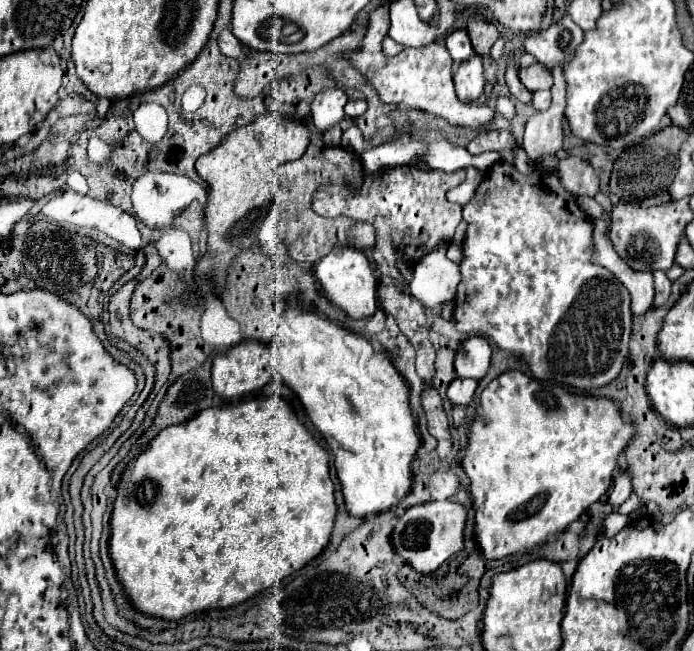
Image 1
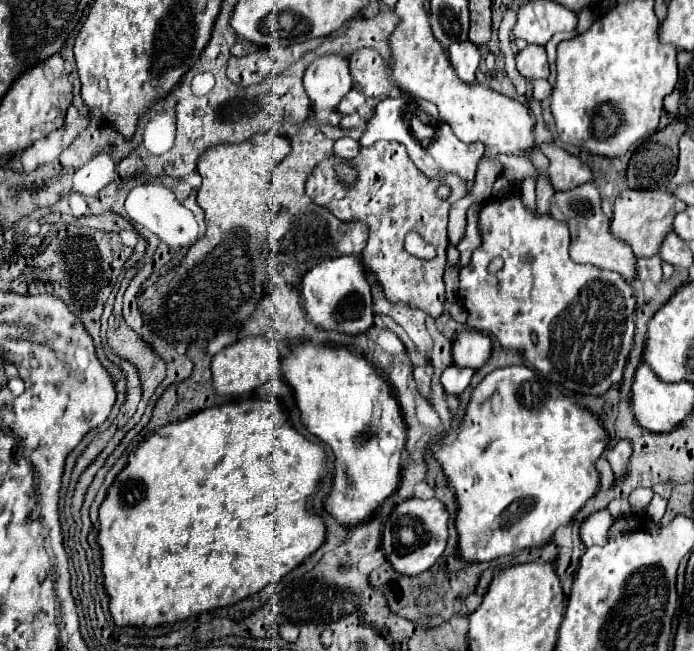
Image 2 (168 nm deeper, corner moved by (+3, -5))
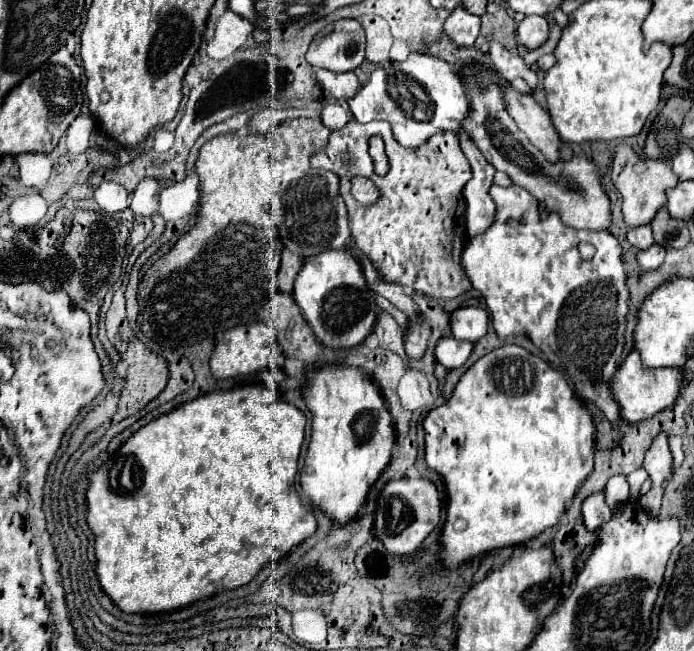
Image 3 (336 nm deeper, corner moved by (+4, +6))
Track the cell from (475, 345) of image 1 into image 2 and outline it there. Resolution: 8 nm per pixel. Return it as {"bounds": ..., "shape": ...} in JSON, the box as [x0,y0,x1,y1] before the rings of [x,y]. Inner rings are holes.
{"bounds":[452,329,490,369],"shape":[[[468,329],[468,331],[458,331],[452,341],[452,357],[458,367],[470,367],[470,369],[480,369],[488,357],[490,357],[490,337],[484,331]]]}

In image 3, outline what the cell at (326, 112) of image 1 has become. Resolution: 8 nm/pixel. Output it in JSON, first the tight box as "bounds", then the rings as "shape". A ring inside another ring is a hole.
{"bounds":[305,20,365,72],"shape":[[[337,20],[327,24],[311,42],[305,60],[313,68],[325,68],[331,72],[351,72],[363,60],[365,34],[355,20]]]}

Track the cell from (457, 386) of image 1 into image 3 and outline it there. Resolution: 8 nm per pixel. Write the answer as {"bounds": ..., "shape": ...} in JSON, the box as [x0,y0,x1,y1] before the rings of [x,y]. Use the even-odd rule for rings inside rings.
{"bounds":[435,336,473,370],"shape":[[[453,336],[451,338],[441,338],[435,348],[437,362],[443,364],[447,370],[455,370],[467,362],[471,356],[473,346],[469,342],[459,342]]]}

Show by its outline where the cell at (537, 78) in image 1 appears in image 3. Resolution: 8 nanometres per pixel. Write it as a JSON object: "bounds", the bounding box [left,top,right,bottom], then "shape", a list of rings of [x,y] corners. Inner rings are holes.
{"bounds":[517,16,549,50],"shape":[[[525,16],[525,20],[517,28],[517,38],[521,46],[525,46],[527,50],[535,50],[547,42],[549,22],[541,16]]]}

